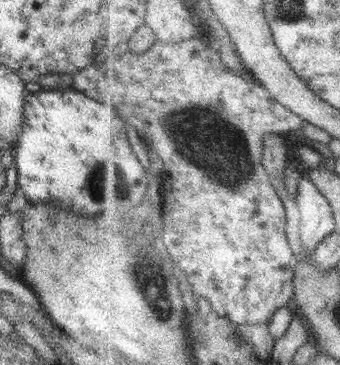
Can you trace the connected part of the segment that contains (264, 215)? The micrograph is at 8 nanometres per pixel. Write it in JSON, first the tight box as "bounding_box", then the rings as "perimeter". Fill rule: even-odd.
{"bounding_box":[72,37,309,325],"perimeter":[[[192,37],[191,39],[184,39],[180,42],[174,41],[162,41],[158,40],[156,44],[153,44],[150,47],[150,51],[144,52],[144,54],[136,54],[136,52],[130,52],[129,50],[120,50],[118,54],[114,54],[116,56],[116,62],[112,60],[112,58],[108,58],[108,62],[100,62],[102,60],[102,56],[96,58],[94,62],[90,63],[88,67],[75,72],[72,75],[74,80],[74,88],[80,90],[80,92],[86,92],[86,96],[90,98],[99,100],[102,104],[107,104],[108,107],[113,107],[114,104],[117,104],[119,111],[122,112],[122,116],[128,120],[128,122],[132,122],[132,126],[136,126],[138,128],[138,132],[140,132],[140,136],[146,140],[146,144],[150,144],[152,148],[156,148],[158,152],[160,152],[160,156],[164,158],[164,162],[166,162],[166,180],[168,182],[190,182],[190,184],[168,184],[166,188],[170,190],[168,192],[168,198],[176,198],[176,200],[168,200],[168,204],[166,204],[166,234],[164,234],[164,242],[168,244],[168,252],[172,254],[172,258],[176,260],[176,264],[182,268],[182,270],[186,270],[188,272],[188,278],[192,280],[192,284],[194,284],[194,290],[196,290],[196,294],[200,294],[200,297],[206,297],[210,302],[214,305],[214,310],[222,316],[222,318],[229,319],[230,321],[239,325],[258,325],[258,324],[267,324],[268,321],[272,322],[272,317],[276,314],[276,311],[281,306],[286,306],[292,298],[294,298],[296,294],[296,279],[297,279],[297,270],[299,268],[299,258],[294,254],[294,250],[292,250],[292,244],[290,244],[290,238],[288,238],[288,214],[286,214],[286,206],[284,206],[284,196],[283,192],[274,181],[272,181],[272,176],[269,173],[269,170],[265,165],[265,136],[268,133],[276,133],[276,134],[284,134],[284,132],[290,132],[290,130],[300,130],[304,129],[305,126],[309,123],[305,118],[302,118],[297,112],[290,110],[285,104],[282,104],[282,101],[279,101],[273,93],[268,90],[268,88],[263,86],[263,83],[260,81],[256,81],[256,78],[248,81],[246,78],[242,78],[241,76],[237,76],[234,72],[228,69],[228,66],[222,62],[222,56],[220,56],[220,52],[215,45],[211,45],[210,41],[206,38],[198,38]]]}

